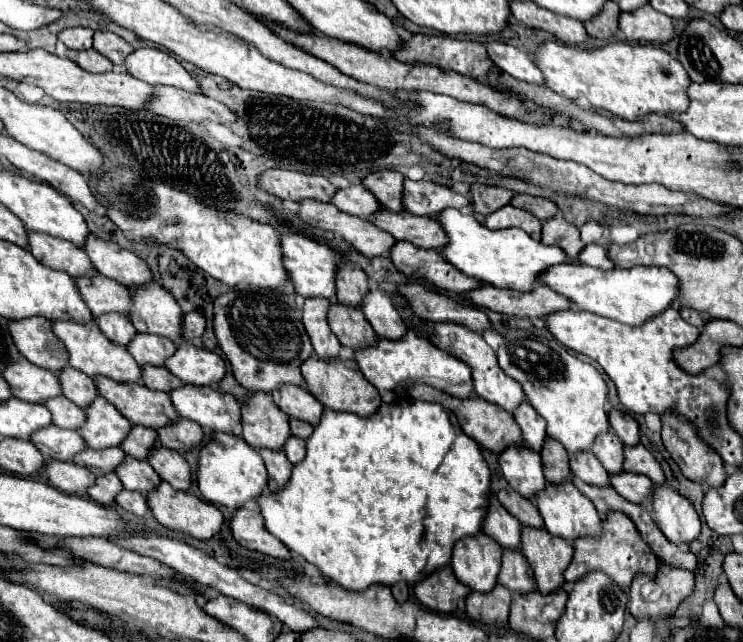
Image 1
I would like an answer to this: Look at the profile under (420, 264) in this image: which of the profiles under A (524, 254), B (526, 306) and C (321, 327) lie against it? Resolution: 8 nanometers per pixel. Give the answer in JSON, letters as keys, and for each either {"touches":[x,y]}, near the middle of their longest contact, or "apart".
{"A":{"touches":[457,267]},"B":{"touches":[473,289]},"C":"apart"}

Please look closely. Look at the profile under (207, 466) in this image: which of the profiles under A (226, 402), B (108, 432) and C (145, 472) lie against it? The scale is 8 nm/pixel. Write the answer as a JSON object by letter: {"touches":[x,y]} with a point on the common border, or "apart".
{"A":{"touches":[224,431]},"B":"apart","C":"apart"}

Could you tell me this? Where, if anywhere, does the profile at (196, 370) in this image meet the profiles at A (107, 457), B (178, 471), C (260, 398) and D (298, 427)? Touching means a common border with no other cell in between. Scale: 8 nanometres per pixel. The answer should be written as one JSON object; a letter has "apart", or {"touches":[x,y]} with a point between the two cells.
{"A":"apart","B":"apart","C":"apart","D":"apart"}

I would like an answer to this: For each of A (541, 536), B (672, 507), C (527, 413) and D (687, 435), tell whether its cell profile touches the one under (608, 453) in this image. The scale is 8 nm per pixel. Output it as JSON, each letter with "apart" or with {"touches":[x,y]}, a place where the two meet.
{"A":"apart","B":"apart","C":"apart","D":"apart"}

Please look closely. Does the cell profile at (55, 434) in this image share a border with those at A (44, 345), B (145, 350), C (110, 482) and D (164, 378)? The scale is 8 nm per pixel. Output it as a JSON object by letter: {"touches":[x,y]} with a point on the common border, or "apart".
{"A":"apart","B":"apart","C":"apart","D":"apart"}

